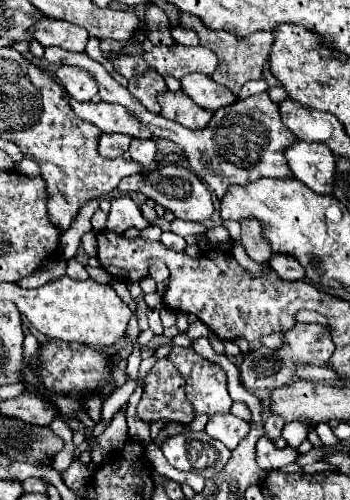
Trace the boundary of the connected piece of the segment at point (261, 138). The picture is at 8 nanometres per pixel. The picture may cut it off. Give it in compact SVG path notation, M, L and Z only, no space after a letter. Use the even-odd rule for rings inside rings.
M46 47L44 59L48 63L56 63L56 65L78 65L82 69L88 69L98 81L102 101L124 105L130 113L134 113L138 119L142 119L142 123L152 131L154 137L170 139L170 141L182 145L192 171L210 187L210 191L218 199L222 199L226 195L230 185L248 185L260 177L270 177L270 179L288 179L288 177L292 179L294 177L292 171L288 171L284 151L292 143L296 143L296 135L292 135L292 131L288 131L284 127L284 123L280 119L278 103L274 103L268 93L258 93L248 99L238 99L236 103L218 109L206 129L192 131L192 129L180 127L180 123L176 123L176 121L168 121L162 115L146 111L140 103L136 103L130 97L126 87L122 87L98 61L90 59L86 53L68 53L58 47Z

